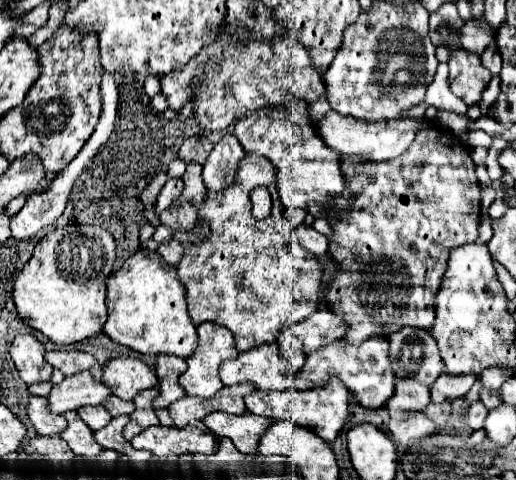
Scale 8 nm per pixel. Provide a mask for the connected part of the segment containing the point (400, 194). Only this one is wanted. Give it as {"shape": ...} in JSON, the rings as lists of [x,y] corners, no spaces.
{"shape":[[[428,126],[424,130],[420,130],[416,134],[416,140],[412,144],[418,146],[410,146],[404,152],[404,158],[396,158],[396,160],[388,160],[388,162],[374,162],[374,160],[358,160],[356,156],[340,156],[340,168],[344,172],[344,190],[340,192],[340,198],[330,198],[328,202],[322,204],[322,208],[326,210],[326,214],[332,218],[330,226],[332,226],[332,234],[328,236],[328,254],[335,262],[334,277],[328,282],[325,288],[324,300],[328,306],[336,306],[330,308],[334,312],[342,312],[344,322],[348,324],[348,330],[344,334],[344,340],[358,346],[364,340],[372,338],[372,336],[390,336],[392,332],[402,330],[404,326],[412,326],[412,328],[426,328],[430,330],[434,324],[434,296],[440,290],[440,282],[442,276],[446,272],[446,260],[452,248],[474,242],[478,236],[478,228],[480,224],[480,184],[476,180],[476,172],[474,172],[474,162],[470,158],[470,152],[462,146],[462,142],[458,142],[452,134],[446,132],[438,132],[436,128]]]}

